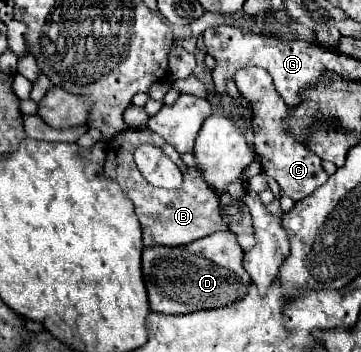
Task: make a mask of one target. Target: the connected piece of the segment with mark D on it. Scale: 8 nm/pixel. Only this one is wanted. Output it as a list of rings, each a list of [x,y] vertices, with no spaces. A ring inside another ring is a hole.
[[[231,231],[213,233],[181,247],[147,247],[143,251],[143,277],[151,309],[169,315],[237,303],[251,285],[251,277],[243,269],[243,249]]]

